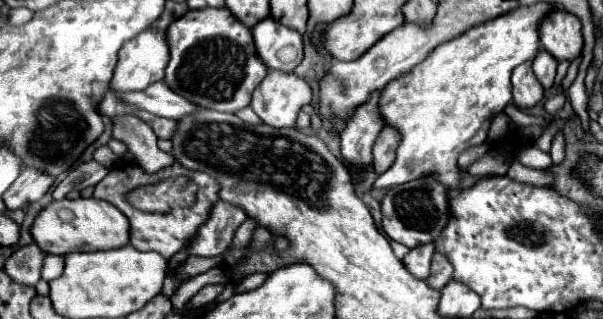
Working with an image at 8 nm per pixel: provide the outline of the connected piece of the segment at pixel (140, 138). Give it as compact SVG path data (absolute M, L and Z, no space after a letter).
M119 115L113 119L113 139L123 141L147 173L155 173L173 163L173 157L157 147L157 135L151 125L135 115Z

